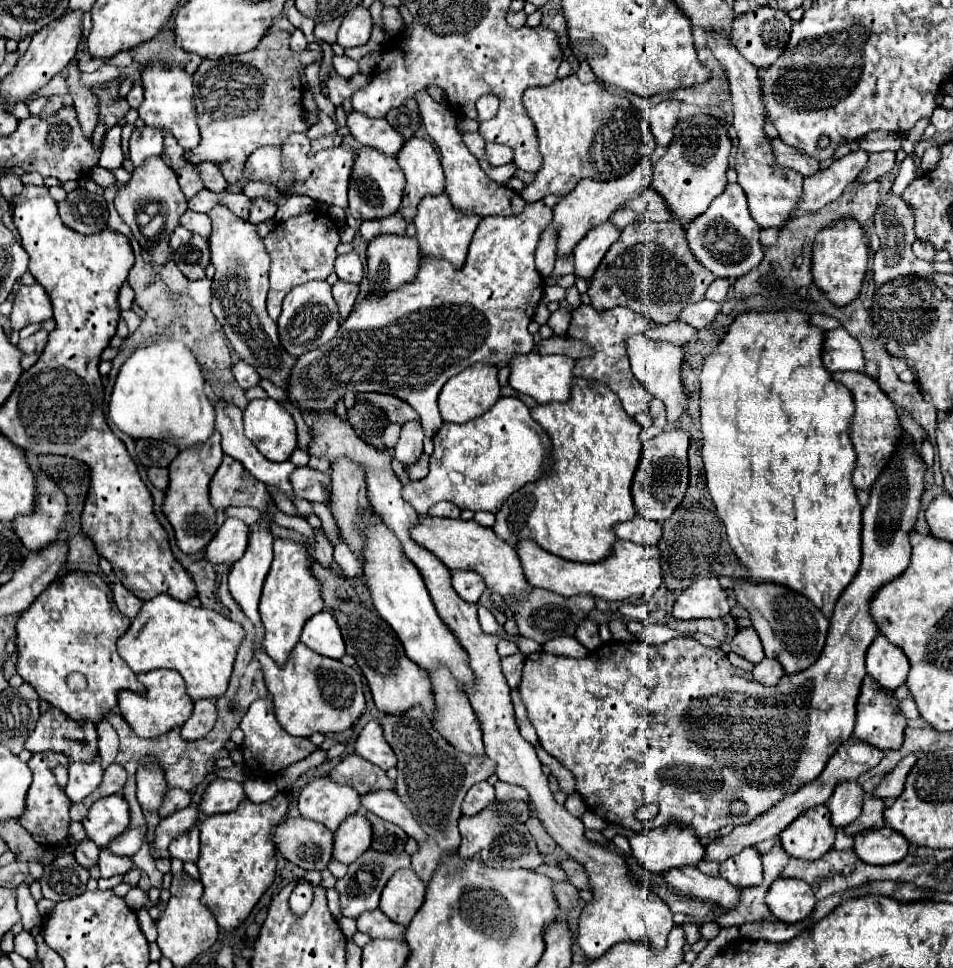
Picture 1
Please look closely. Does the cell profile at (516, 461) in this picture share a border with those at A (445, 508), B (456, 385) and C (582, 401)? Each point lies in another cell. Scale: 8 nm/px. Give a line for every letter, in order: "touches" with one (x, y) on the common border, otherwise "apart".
A: touches (445, 500)
B: touches (475, 416)
C: touches (545, 464)

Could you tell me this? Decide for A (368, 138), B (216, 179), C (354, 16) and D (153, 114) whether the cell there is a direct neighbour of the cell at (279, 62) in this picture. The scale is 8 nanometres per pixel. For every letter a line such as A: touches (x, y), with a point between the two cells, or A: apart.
A: apart
B: touches (218, 168)
C: apart
D: touches (195, 115)

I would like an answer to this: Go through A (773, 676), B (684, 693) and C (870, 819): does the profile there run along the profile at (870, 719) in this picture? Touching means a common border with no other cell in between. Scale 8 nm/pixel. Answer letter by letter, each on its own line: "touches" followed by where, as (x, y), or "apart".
A: apart
B: touches (855, 705)
C: apart

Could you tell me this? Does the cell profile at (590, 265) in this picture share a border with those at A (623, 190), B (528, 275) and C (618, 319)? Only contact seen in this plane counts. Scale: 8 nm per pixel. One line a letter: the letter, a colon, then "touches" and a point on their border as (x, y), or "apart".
A: touches (587, 232)
B: apart
C: apart

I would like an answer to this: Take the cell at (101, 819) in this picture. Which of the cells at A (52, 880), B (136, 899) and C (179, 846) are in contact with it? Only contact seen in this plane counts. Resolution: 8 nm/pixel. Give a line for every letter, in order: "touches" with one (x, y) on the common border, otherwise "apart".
A: apart
B: apart
C: apart

